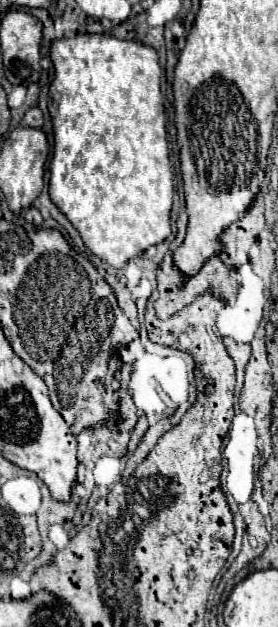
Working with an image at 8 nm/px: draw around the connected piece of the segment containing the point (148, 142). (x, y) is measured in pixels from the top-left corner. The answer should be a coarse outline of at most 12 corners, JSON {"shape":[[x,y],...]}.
{"shape":[[54,39],[50,199],[112,267],[170,237],[158,53]]}

